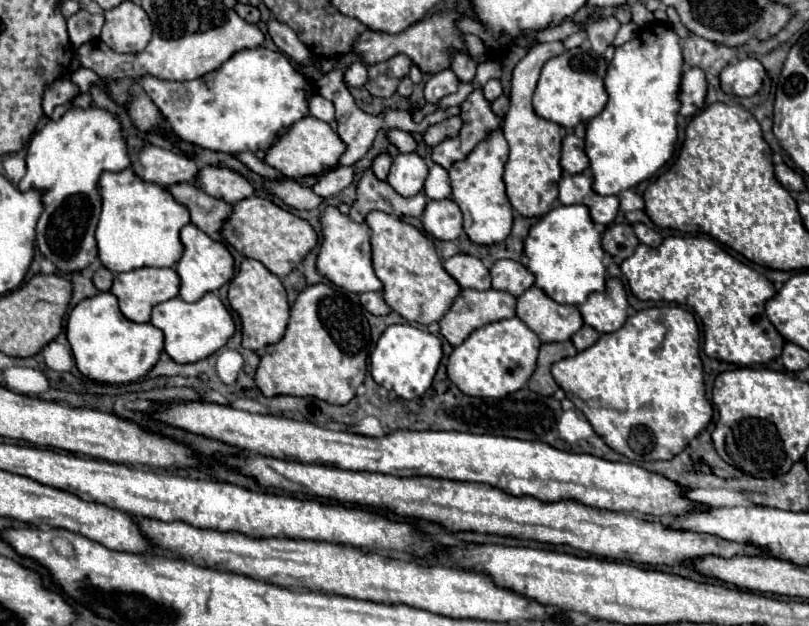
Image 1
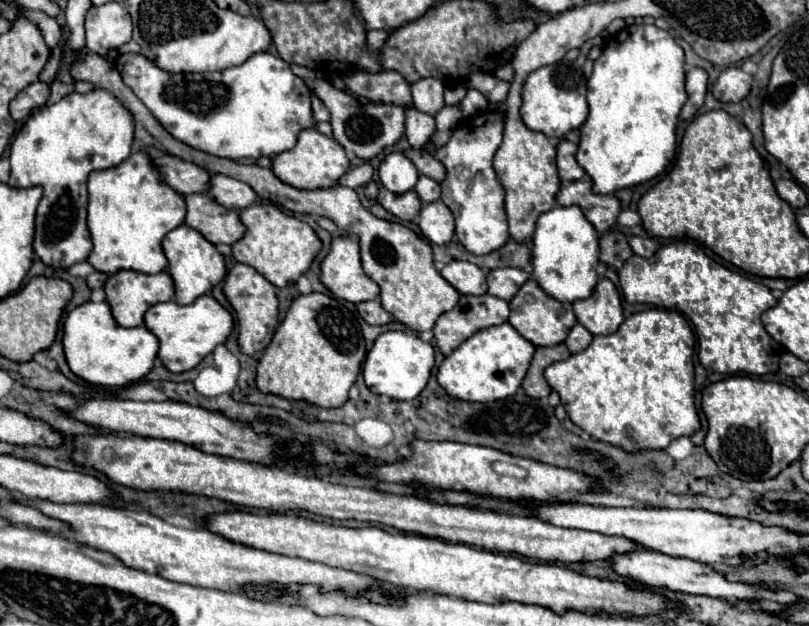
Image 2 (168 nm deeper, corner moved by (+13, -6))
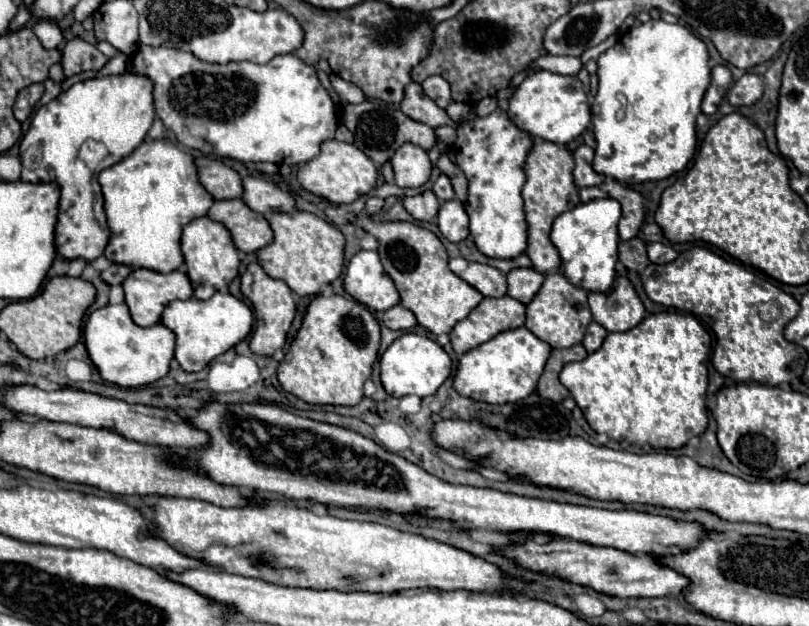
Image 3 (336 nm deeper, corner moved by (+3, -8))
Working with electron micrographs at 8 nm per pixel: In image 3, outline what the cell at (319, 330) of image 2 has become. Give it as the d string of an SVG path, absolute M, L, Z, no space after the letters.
M343 296L311 300L303 324L289 352L277 368L283 390L309 404L355 406L363 398L363 384L371 376L379 350L379 322L367 306Z

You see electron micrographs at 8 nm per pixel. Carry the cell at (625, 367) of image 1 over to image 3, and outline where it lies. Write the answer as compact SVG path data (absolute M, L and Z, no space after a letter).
M659 312L649 314L639 326L627 332L607 334L603 346L581 362L563 366L559 380L569 390L581 408L587 424L595 432L605 432L613 440L629 440L649 444L653 448L681 448L691 436L701 436L707 430L707 360L711 352L711 334L693 314Z

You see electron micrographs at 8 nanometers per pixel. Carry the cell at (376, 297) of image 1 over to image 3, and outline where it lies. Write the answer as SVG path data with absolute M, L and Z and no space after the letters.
M399 304L389 308L389 310L385 310L385 312L381 312L379 320L383 322L383 326L387 326L391 330L409 330L409 328L413 328L417 324L413 312L403 308L403 306L399 306Z

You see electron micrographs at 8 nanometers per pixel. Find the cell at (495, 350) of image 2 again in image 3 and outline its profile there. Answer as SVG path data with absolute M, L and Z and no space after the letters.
M525 326L501 332L489 342L461 356L453 378L453 386L459 394L479 402L507 404L507 402L523 400L535 390L537 380L543 374L545 362L549 358L549 352L551 346L539 340L535 334L531 334Z

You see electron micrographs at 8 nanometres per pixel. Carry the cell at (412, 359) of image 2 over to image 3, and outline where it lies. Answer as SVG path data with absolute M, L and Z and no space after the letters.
M403 334L399 336L381 356L381 382L387 394L401 398L407 394L425 398L437 392L437 388L445 382L445 378L451 374L451 358L447 352L431 338L419 336L419 334Z

